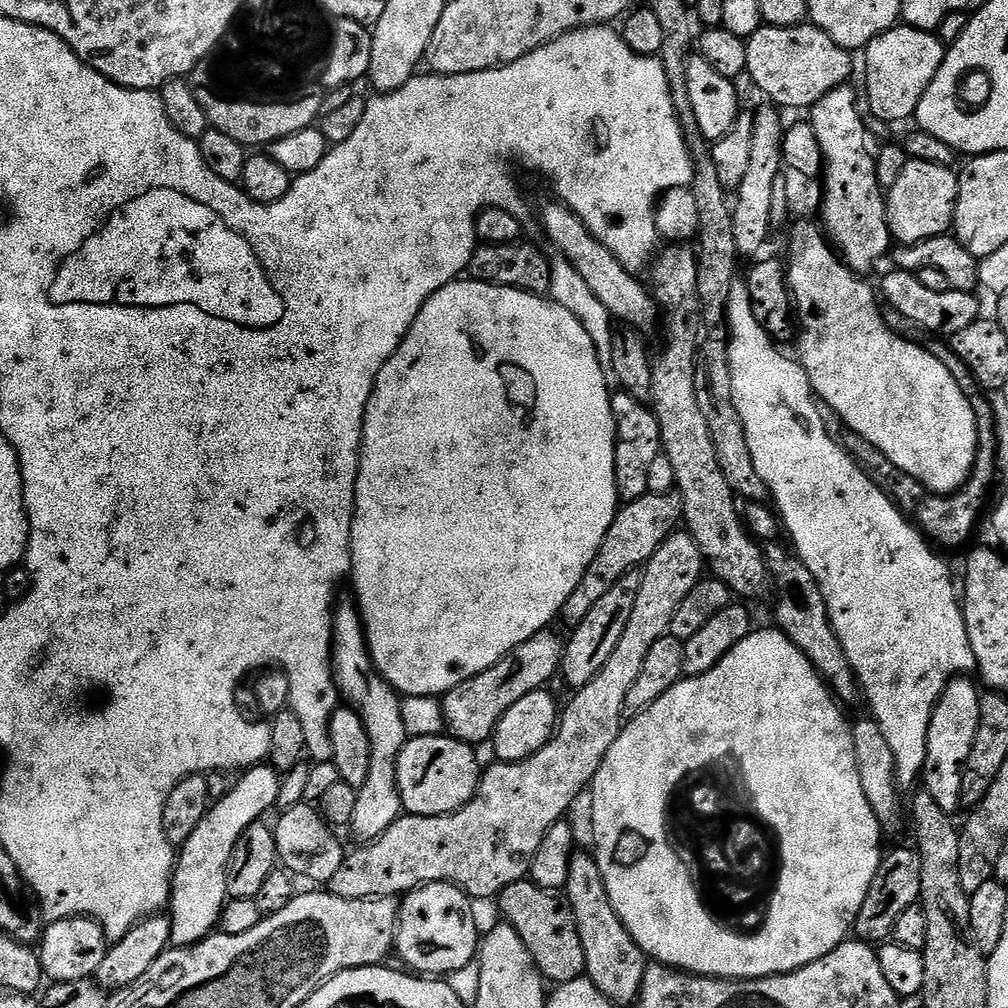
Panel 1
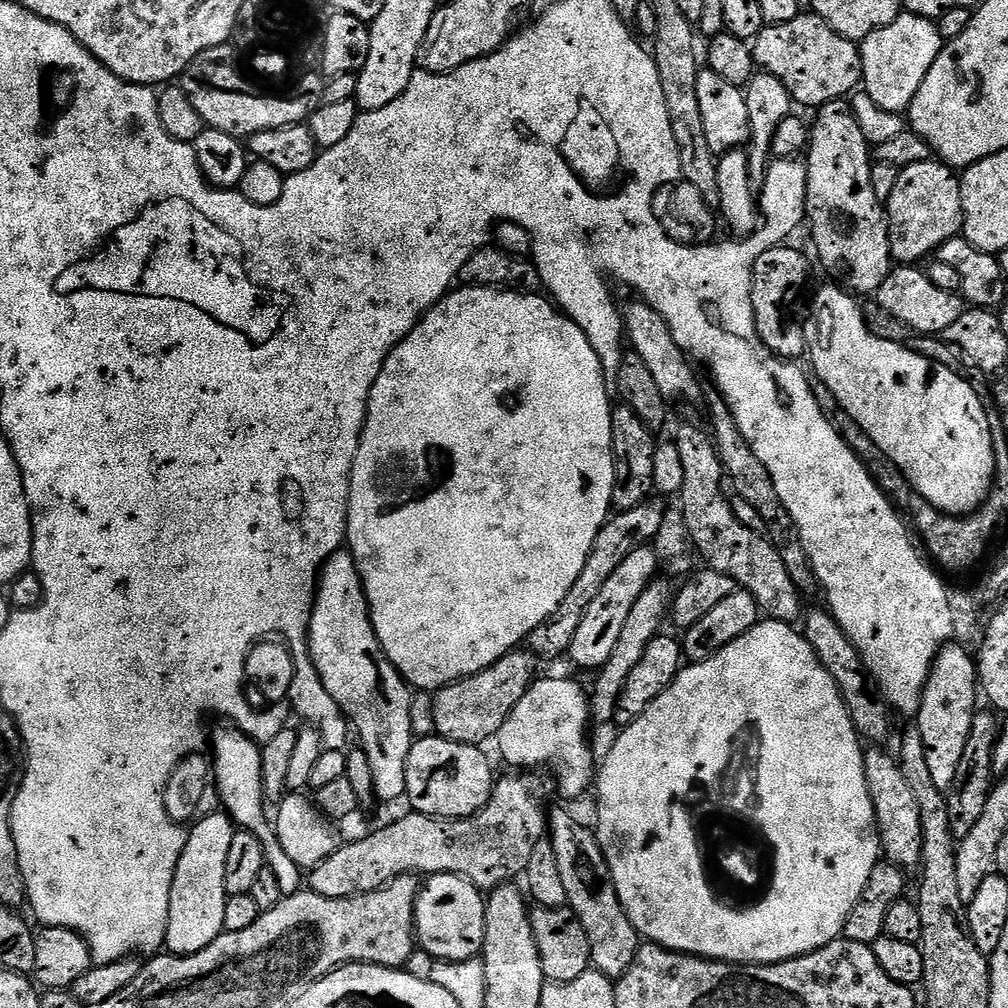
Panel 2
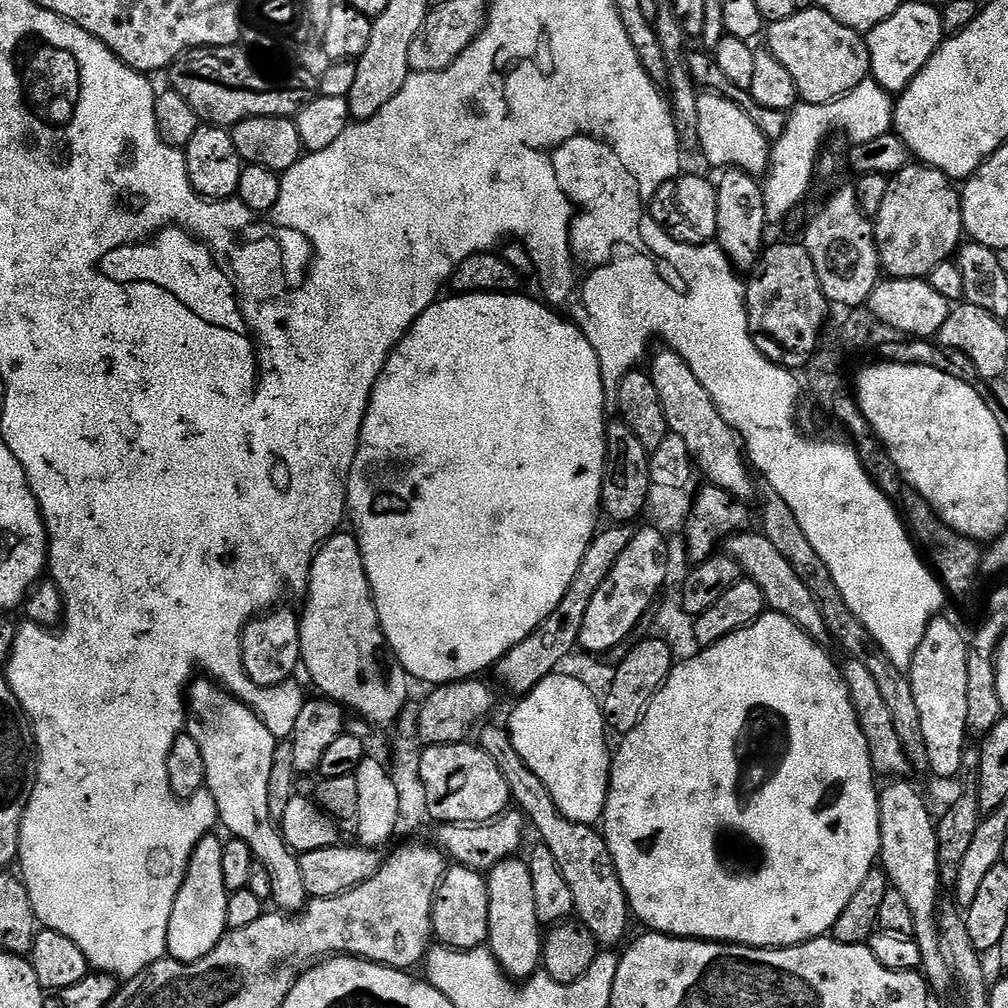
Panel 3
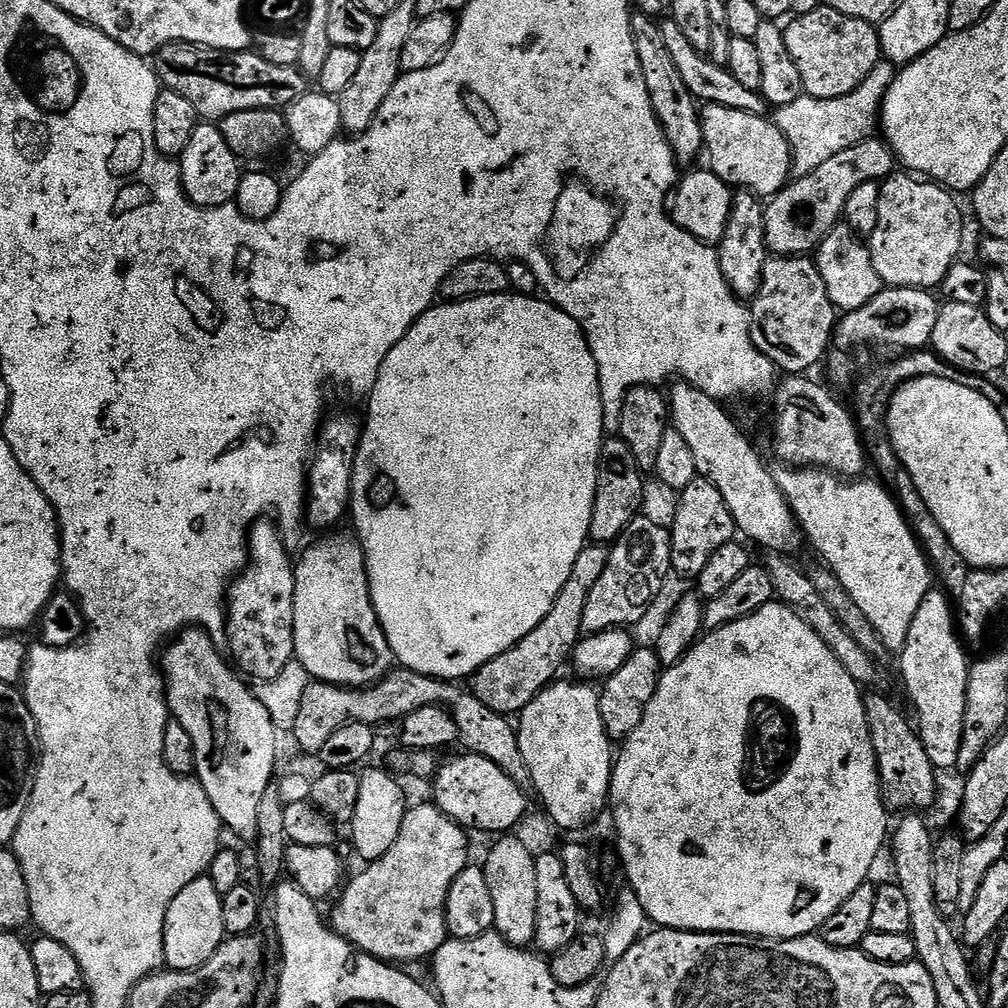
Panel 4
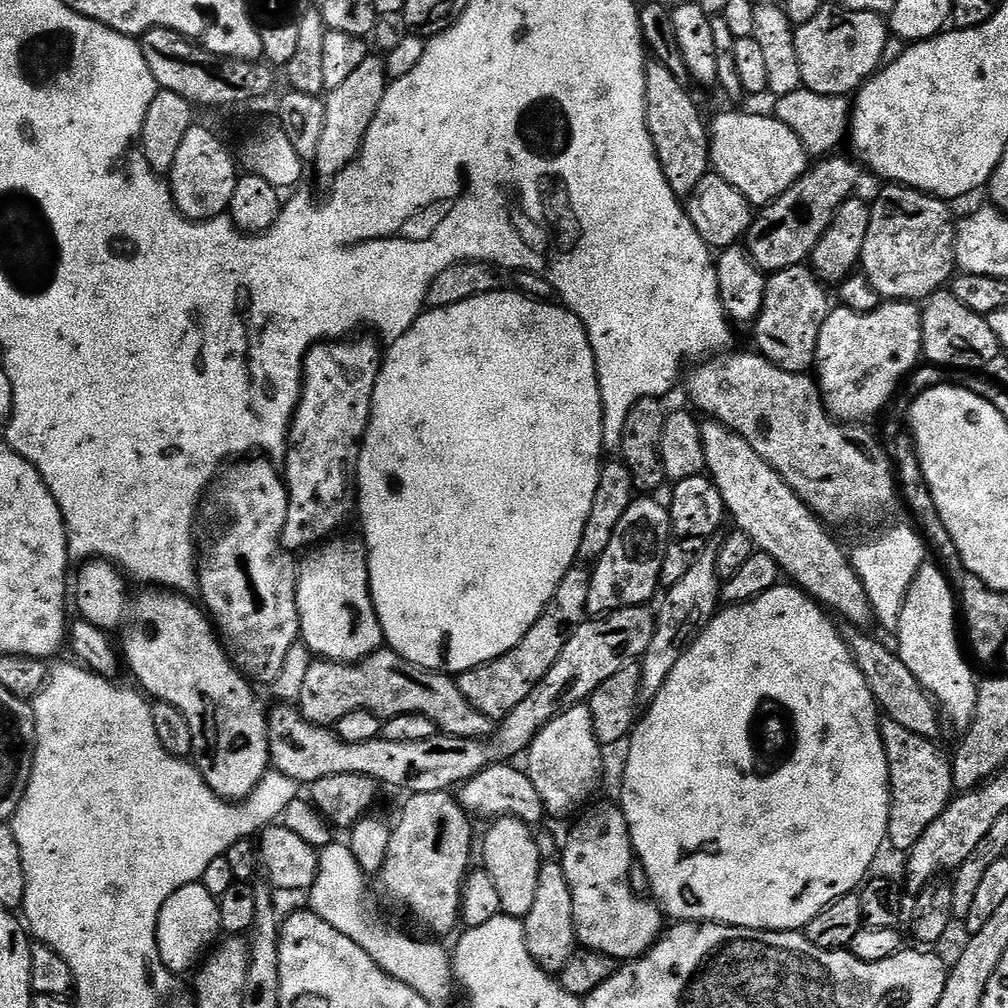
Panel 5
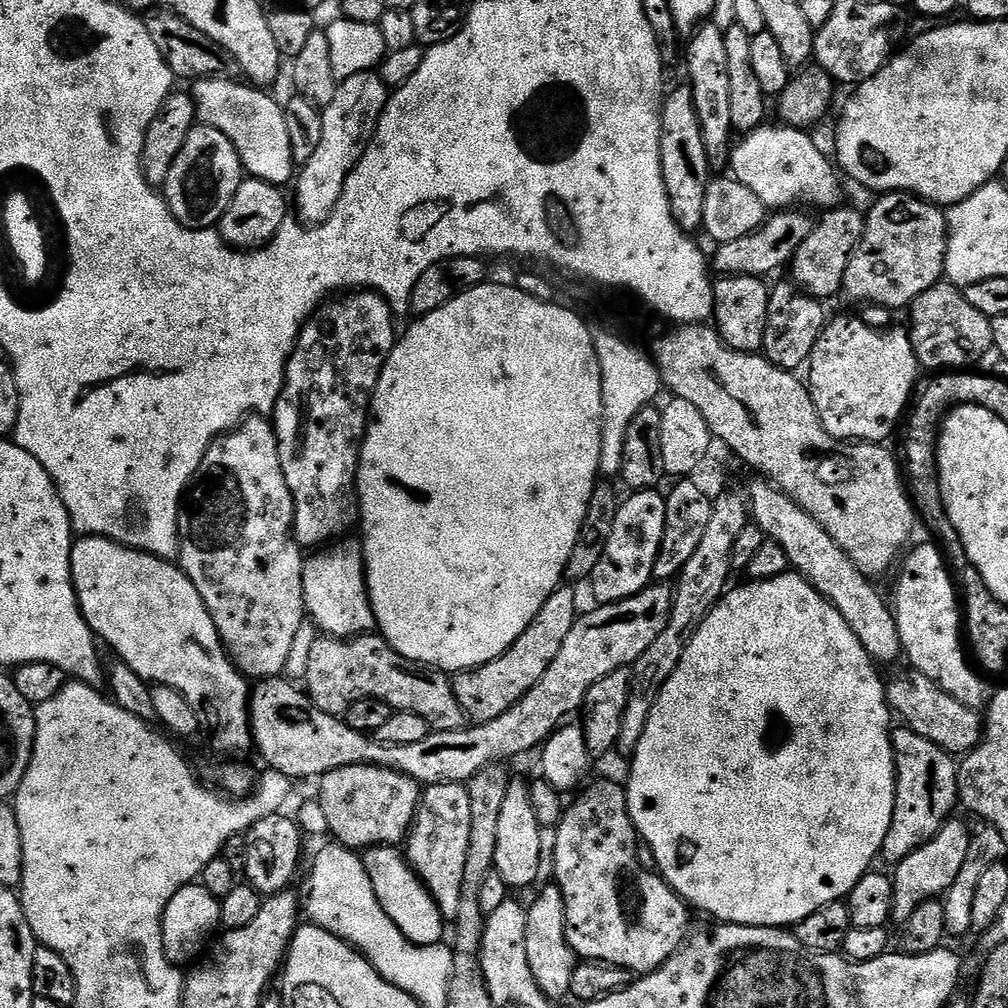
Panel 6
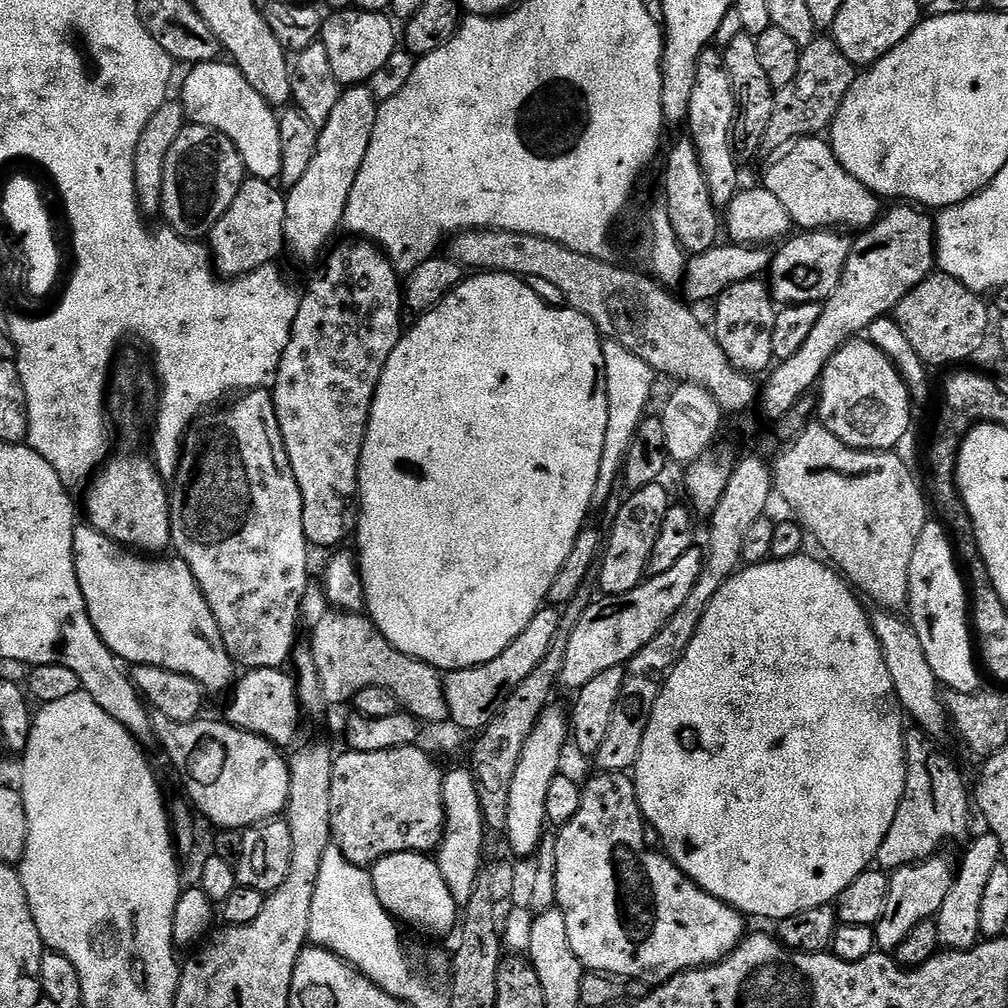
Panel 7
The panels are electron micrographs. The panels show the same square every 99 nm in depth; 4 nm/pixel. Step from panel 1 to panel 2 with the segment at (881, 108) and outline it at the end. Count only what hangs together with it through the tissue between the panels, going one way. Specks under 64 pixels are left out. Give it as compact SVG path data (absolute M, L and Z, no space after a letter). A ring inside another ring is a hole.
M902 12L890 26L879 28L861 41L859 49L863 60L862 88L865 95L872 98L879 109L905 113L945 43L935 21Z

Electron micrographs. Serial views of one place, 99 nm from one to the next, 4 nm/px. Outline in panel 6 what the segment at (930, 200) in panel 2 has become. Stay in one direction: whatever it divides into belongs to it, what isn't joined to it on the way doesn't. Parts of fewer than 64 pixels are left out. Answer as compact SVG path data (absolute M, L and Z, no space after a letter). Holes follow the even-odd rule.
M890 192L879 197L872 209L867 209L864 237L858 242L854 254L848 259L843 295L852 300L871 302L889 310L907 309L930 286L941 283L948 249L948 217L937 205L921 200L915 194Z

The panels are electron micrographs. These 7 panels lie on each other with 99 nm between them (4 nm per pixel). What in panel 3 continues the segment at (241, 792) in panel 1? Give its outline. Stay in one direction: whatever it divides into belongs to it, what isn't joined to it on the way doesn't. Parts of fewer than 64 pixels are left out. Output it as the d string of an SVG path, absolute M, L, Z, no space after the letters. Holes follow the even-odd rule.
M209 834L198 842L190 858L178 898L174 898L174 910L170 914L167 955L173 960L189 964L206 958L206 954L210 954L210 950L214 950L225 932L229 931L226 902L230 893L226 890L226 882L222 882L223 849L224 840L216 837L216 834Z

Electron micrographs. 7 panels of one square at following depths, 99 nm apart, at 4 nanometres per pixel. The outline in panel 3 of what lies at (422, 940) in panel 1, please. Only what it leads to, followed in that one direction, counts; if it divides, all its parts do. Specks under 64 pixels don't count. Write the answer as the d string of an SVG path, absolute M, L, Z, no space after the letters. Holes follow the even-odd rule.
M461 864L449 867L440 879L440 885L434 898L432 907L432 930L435 939L448 948L482 948L488 943L488 931L490 930L490 894L488 882L483 872L475 872Z

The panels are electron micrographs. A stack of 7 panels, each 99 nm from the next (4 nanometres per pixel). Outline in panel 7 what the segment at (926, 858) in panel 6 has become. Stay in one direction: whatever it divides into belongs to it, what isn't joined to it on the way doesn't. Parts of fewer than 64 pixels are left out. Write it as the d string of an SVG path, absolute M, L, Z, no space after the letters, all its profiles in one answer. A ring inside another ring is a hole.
M937 854L931 860L924 860L921 864L908 864L888 876L886 910L882 910L882 918L874 926L879 951L885 954L895 953L896 948L902 946L906 934L914 930L914 926L933 919L938 914L946 894L950 894L956 869L957 865L953 861L951 864L944 854Z

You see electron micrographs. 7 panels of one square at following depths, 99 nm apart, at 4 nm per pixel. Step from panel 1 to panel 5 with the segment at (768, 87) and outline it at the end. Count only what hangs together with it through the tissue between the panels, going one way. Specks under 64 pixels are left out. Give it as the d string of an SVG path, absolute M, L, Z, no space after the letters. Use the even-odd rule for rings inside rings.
M825 6L810 18L810 22L799 25L796 33L796 61L800 67L803 87L827 96L847 96L864 87L866 81L875 76L885 59L884 51L890 39L889 21L878 12L863 12L849 8Z

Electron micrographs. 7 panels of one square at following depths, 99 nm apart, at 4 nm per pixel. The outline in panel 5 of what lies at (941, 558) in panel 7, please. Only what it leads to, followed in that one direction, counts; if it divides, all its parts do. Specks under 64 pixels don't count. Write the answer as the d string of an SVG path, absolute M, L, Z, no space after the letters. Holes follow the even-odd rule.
M925 562L910 586L900 615L900 625L894 630L895 647L902 662L906 662L906 670L918 678L928 695L936 701L943 719L952 723L956 734L963 734L974 718L978 702L978 676L972 673L971 666L964 661L964 652L956 637L958 597L944 569L933 564Z

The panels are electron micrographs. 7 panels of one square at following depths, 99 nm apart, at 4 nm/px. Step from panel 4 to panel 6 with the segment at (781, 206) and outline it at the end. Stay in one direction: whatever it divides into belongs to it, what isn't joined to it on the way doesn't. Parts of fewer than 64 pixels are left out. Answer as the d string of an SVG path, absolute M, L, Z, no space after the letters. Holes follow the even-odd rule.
M780 210L769 215L764 225L757 232L746 234L742 238L734 238L734 242L726 242L715 250L714 268L717 273L726 276L759 276L768 278L771 272L776 272L780 267L791 265L794 254L806 238L810 238L813 217L808 217L804 210Z

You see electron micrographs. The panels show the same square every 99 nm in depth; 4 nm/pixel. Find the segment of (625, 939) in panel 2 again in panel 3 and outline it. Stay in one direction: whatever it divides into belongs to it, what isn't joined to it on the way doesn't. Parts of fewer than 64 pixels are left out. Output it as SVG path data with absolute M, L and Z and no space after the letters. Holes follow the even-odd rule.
M485 723L479 729L478 747L494 758L498 770L502 770L502 778L506 778L506 786L510 786L512 804L531 827L532 824L536 827L537 834L544 839L541 840L543 847L554 854L558 870L562 870L562 878L566 878L566 886L570 886L570 894L574 894L575 915L586 926L586 930L594 934L601 949L612 950L617 947L615 944L623 945L624 935L628 932L630 909L608 843L593 825L575 824L561 814L558 806L554 806L554 798L550 798L550 790L546 790L542 778L527 768L518 750L514 750L514 742L508 737L507 727L500 725L499 728L492 723Z

